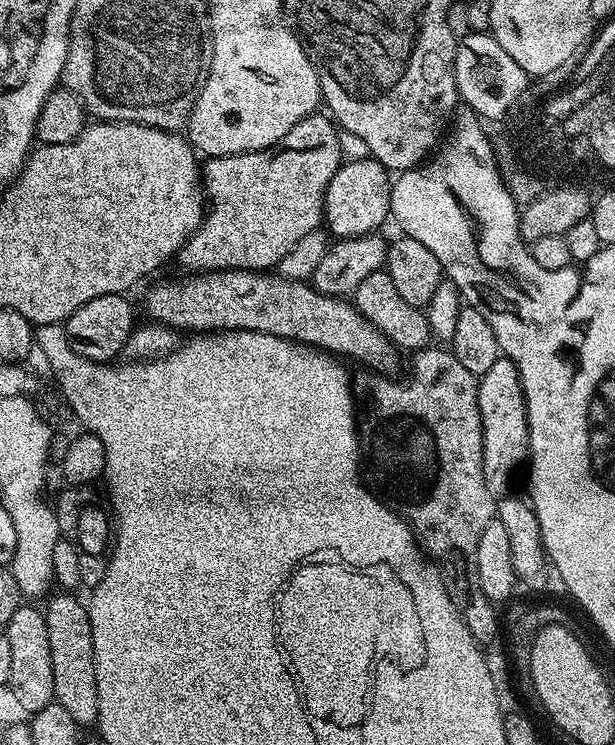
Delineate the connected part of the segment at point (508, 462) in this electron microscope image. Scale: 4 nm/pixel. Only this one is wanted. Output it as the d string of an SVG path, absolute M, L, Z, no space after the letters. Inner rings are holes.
M501 358L486 370L486 374L479 377L478 386L478 410L482 415L483 422L483 458L484 472L487 474L487 482L490 488L496 492L505 491L505 488L512 480L520 466L527 463L529 459L529 428L528 428L528 407L524 401L524 391L520 381L520 372L514 366L514 362L507 358Z

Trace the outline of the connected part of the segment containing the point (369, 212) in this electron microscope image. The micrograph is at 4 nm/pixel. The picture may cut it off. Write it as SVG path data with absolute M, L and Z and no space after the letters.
M371 158L341 163L324 195L323 223L327 231L336 238L365 237L375 233L376 227L384 219L387 221L392 211L392 182L389 169Z

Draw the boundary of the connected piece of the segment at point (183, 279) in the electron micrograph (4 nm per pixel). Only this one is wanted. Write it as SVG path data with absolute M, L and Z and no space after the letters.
M226 270L180 274L177 280L164 280L161 284L154 285L144 300L144 308L148 311L149 321L164 324L167 328L179 330L181 333L188 332L184 334L207 334L217 330L265 332L342 358L348 356L380 372L393 371L392 368L398 362L396 346L366 319L351 301L343 297L324 295L303 280L286 280L279 274L269 274L267 271Z

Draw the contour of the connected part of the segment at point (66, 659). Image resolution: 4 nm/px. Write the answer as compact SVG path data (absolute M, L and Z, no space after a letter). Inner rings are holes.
M68 590L57 591L57 596L49 595L47 597L48 605L43 605L42 611L46 618L46 634L50 634L50 666L54 666L54 694L56 695L55 703L61 704L63 709L67 711L74 718L74 722L79 726L85 724L95 725L100 719L98 714L98 678L94 674L94 630L90 626L90 614L88 613L87 603L83 599L79 600L76 594Z

